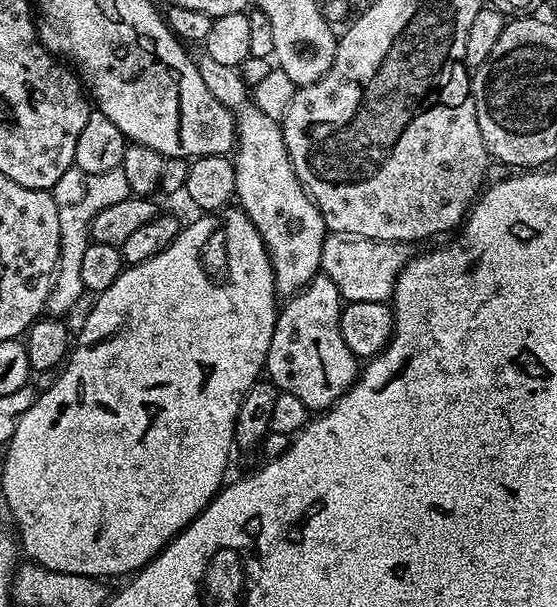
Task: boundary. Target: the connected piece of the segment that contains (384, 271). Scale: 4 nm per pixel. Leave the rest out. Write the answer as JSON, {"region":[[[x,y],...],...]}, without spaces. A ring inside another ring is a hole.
{"region":[[[327,233],[321,248],[321,273],[326,274],[337,286],[346,302],[386,302],[393,297],[395,282],[409,262],[412,251],[405,242],[353,239],[345,234]]]}

